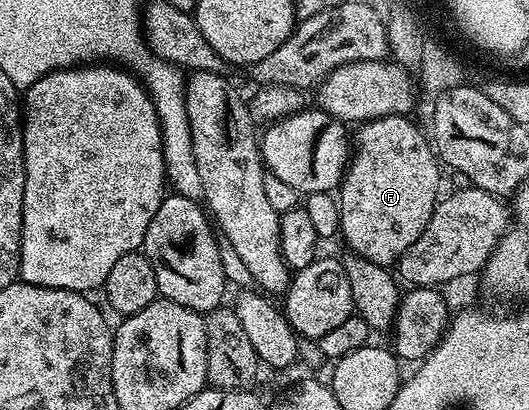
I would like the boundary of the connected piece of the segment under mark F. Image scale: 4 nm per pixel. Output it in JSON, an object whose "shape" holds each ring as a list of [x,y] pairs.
{"shape":[[[388,115],[382,119],[370,119],[368,123],[362,123],[356,128],[355,134],[351,139],[351,158],[349,166],[345,168],[345,178],[341,181],[339,188],[339,235],[345,238],[345,243],[352,254],[363,257],[367,261],[373,261],[380,267],[389,267],[396,264],[402,255],[407,253],[407,249],[411,249],[411,245],[415,245],[415,241],[419,241],[419,237],[423,233],[423,229],[427,229],[427,221],[431,221],[431,213],[437,208],[441,191],[441,171],[442,164],[439,162],[434,144],[412,123],[409,115]]]}

